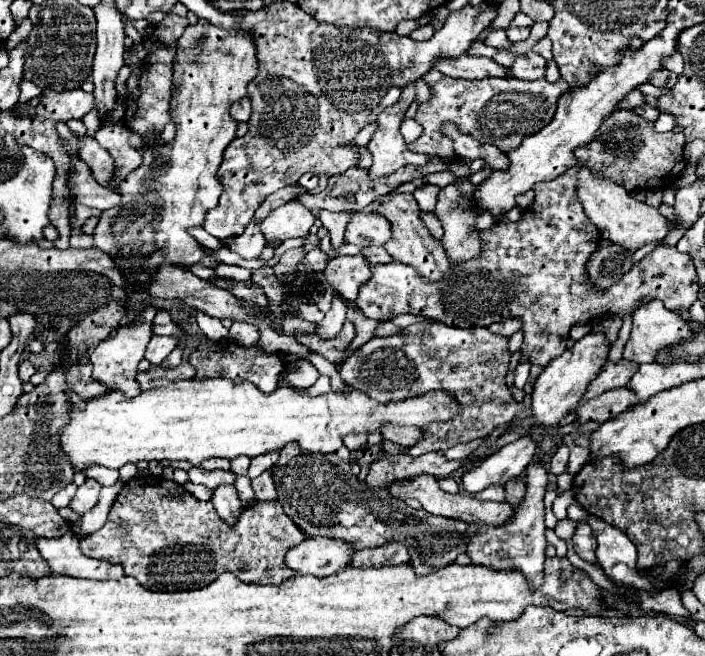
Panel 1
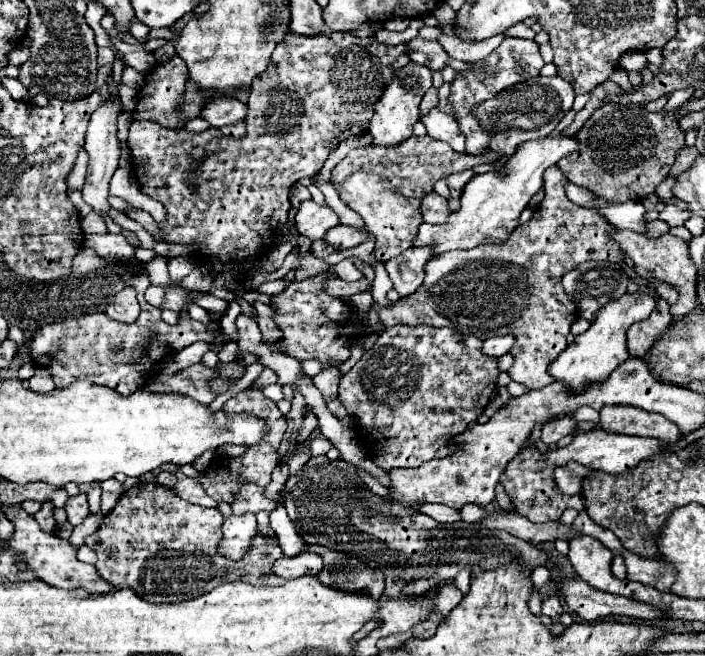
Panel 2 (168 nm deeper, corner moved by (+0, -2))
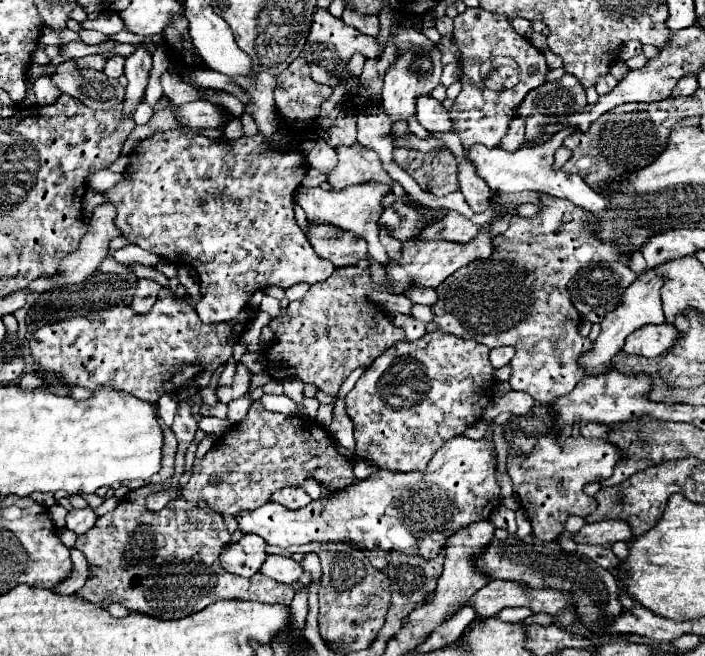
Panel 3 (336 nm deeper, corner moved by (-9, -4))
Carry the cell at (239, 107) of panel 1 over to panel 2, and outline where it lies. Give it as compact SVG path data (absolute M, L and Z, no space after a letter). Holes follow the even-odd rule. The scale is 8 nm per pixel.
M215 98L203 106L201 118L209 120L211 126L221 128L225 124L243 122L247 118L247 110L247 104L237 98Z

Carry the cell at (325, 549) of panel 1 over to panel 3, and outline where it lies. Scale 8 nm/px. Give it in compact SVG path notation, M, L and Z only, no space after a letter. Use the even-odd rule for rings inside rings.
M268 556L266 562L262 564L260 572L276 582L282 582L282 584L292 584L300 578L300 574L304 572L300 568L298 562L294 562L292 558L284 558L284 556Z

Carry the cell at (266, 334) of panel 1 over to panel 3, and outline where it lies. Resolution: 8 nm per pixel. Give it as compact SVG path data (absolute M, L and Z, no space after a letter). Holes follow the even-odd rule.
M129 262L125 265L133 270L134 274L138 279L150 278L156 280L163 287L169 286L169 279L152 267L144 266L137 262Z

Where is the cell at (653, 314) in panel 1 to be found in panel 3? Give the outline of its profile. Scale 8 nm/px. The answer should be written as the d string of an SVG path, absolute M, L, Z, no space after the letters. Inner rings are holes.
M646 324L642 328L638 328L636 332L632 332L626 342L624 342L624 352L626 354L638 354L638 356L646 356L646 358L654 358L664 354L676 340L678 330L672 324Z

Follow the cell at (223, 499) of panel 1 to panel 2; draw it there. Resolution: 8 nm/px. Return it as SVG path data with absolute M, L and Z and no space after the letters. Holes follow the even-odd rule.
M247 512L243 516L227 516L223 520L223 540L219 544L221 554L225 554L231 560L239 560L245 550L251 546L251 538L257 532L257 520L255 514Z

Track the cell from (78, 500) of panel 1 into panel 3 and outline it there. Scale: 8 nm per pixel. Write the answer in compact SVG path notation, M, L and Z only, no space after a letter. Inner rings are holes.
M82 508L82 510L70 510L66 516L66 528L76 532L76 534L84 534L88 532L96 522L96 514L92 512L92 508Z

